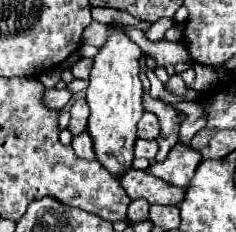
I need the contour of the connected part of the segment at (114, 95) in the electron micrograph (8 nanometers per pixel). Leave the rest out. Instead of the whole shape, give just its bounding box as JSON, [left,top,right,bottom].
[87,22,145,176]

